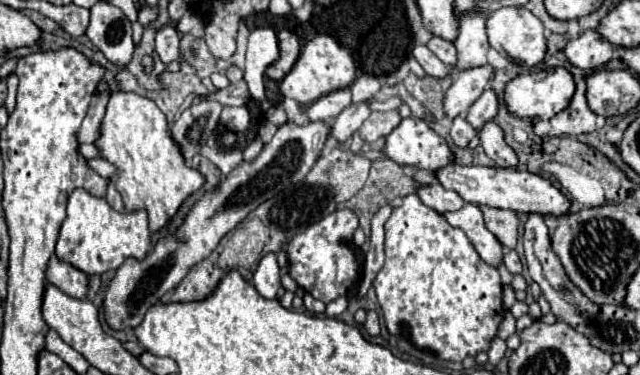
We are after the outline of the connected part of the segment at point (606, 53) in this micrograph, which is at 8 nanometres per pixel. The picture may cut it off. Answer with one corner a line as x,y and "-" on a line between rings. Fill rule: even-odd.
585,30
579,38
569,40
563,52
573,66
583,70
595,70
613,58
613,46
597,30

